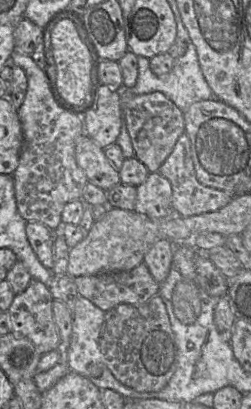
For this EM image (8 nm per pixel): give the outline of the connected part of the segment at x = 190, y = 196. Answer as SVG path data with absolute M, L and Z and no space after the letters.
M185 133L179 137L173 151L160 166L158 173L169 180L172 187L172 211L182 217L219 210L232 199L226 192L205 186L198 181L191 155L190 139Z

